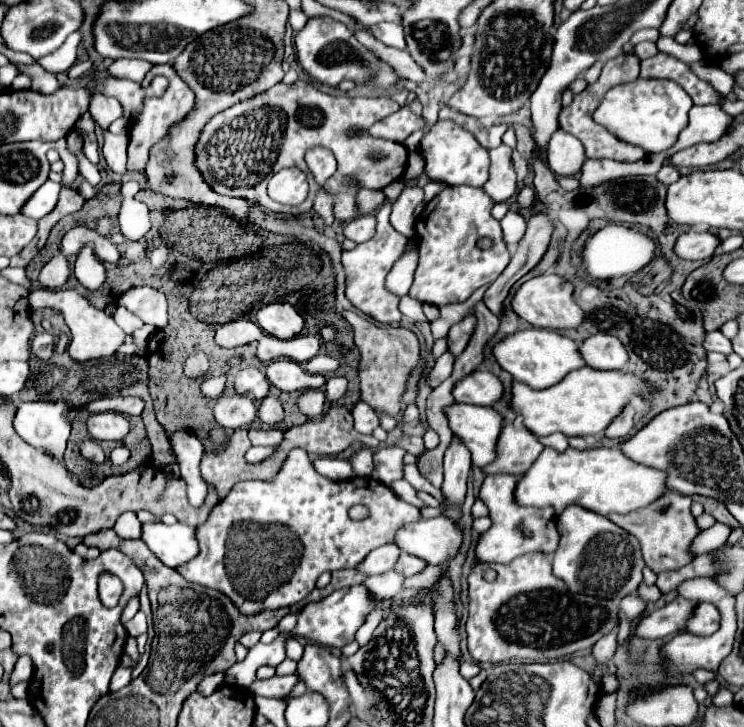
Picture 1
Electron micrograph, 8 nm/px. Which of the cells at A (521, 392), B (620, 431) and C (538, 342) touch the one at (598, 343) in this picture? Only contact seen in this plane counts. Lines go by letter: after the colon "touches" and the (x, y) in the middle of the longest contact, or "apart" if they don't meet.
A: touches (603, 370)
B: apart
C: touches (580, 355)

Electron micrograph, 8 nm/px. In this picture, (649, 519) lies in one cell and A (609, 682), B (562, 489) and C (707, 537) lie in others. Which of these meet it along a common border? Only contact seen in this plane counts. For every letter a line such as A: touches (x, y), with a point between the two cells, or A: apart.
A: apart
B: touches (640, 507)
C: touches (692, 543)

